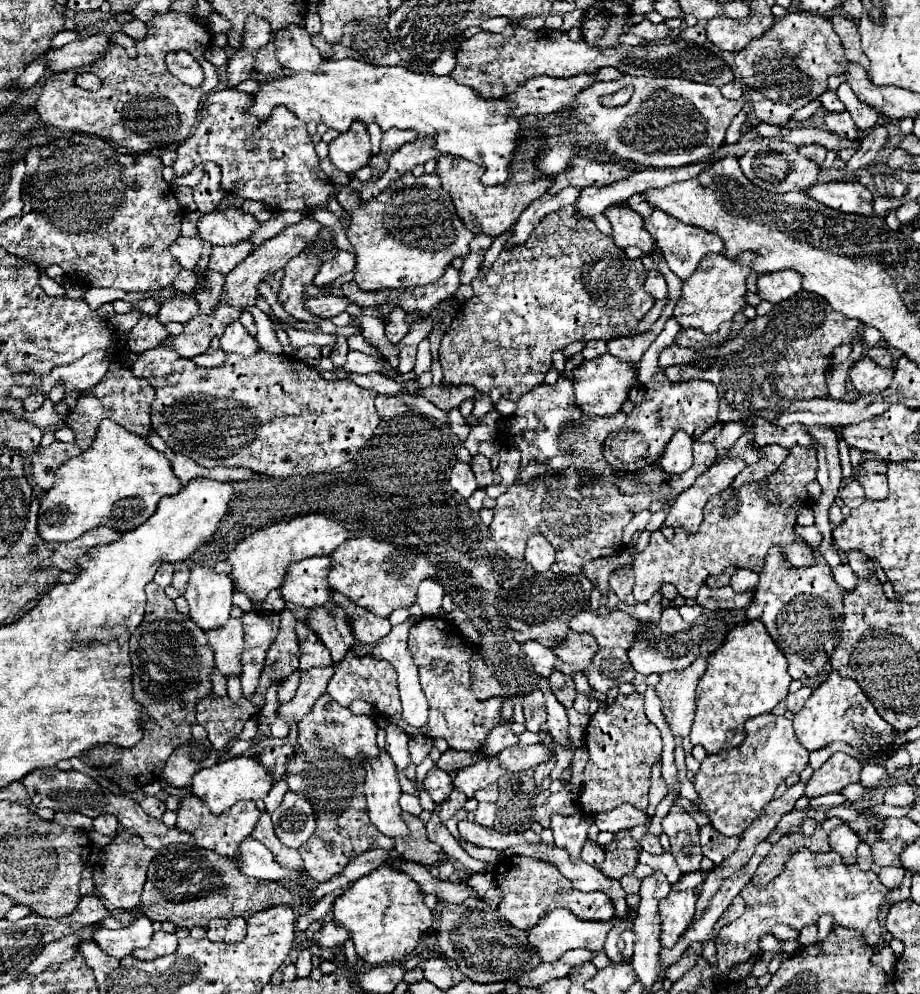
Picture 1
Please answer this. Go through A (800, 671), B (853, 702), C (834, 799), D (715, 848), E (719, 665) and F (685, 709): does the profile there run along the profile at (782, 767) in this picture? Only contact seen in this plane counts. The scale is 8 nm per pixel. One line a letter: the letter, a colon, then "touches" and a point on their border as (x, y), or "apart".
A: apart
B: touches (797, 738)
C: apart
D: touches (723, 834)
E: touches (743, 737)
F: apart

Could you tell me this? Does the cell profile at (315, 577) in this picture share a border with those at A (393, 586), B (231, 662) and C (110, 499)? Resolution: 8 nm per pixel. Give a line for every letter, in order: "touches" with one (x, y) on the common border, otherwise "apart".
A: touches (328, 574)
B: apart
C: apart

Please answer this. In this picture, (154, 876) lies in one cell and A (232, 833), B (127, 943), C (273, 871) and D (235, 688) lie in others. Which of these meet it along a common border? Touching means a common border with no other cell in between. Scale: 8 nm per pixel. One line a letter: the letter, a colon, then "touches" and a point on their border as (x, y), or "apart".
A: touches (211, 850)
B: touches (147, 918)
C: touches (254, 876)
D: apart

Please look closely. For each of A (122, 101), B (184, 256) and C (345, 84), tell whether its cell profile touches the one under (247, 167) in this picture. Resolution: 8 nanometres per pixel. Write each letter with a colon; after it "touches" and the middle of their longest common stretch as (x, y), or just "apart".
A: touches (196, 120)
B: apart
C: touches (272, 112)

